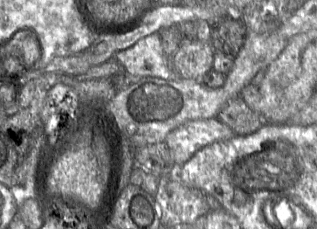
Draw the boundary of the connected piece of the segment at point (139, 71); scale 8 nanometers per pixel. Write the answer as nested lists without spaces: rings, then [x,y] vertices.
[[[158,32],[119,51],[114,59],[120,63],[124,71],[137,77],[154,77],[165,80],[180,78],[176,70],[171,69],[168,65]]]

